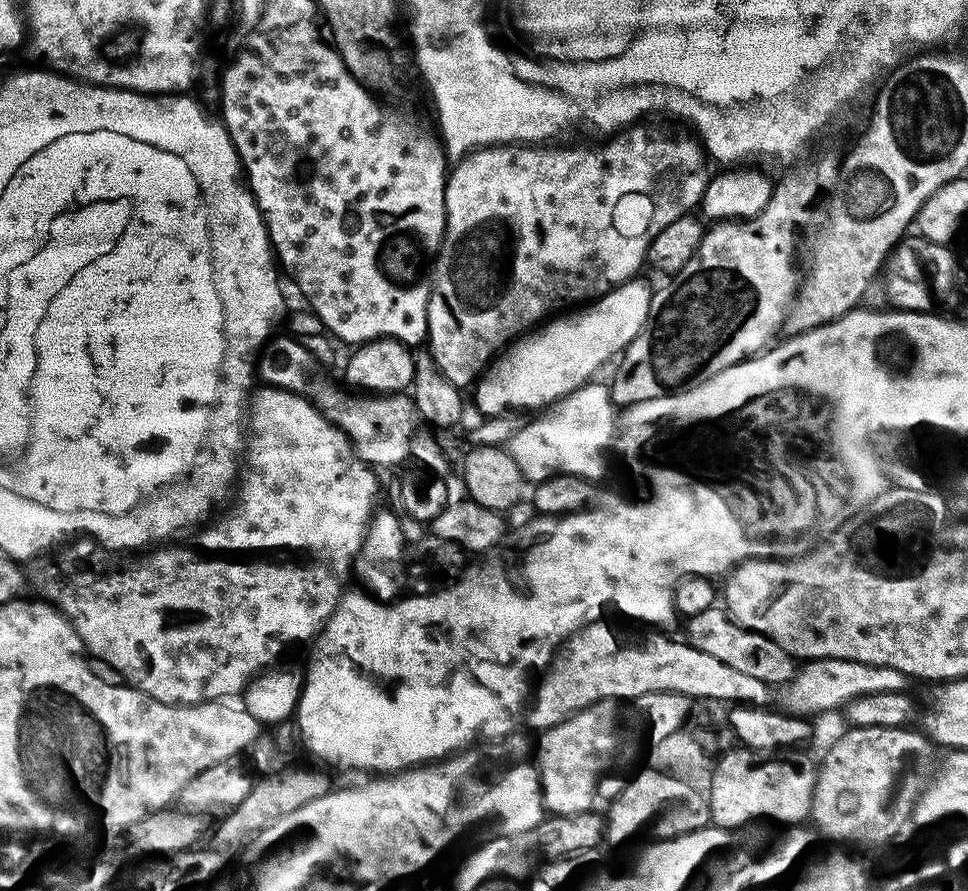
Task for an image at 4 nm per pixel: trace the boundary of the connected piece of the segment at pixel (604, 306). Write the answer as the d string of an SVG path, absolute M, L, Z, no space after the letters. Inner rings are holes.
M636 276L616 285L589 305L586 312L553 319L501 351L474 388L474 403L481 413L491 416L510 407L540 410L591 381L595 377L594 372L610 358L623 353L649 323L652 288L640 279Z

